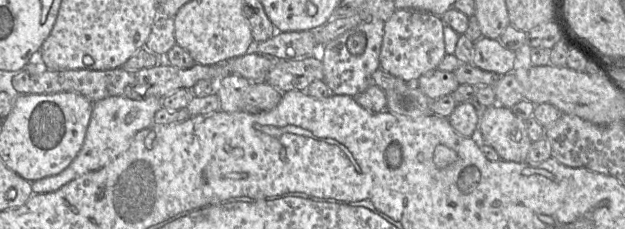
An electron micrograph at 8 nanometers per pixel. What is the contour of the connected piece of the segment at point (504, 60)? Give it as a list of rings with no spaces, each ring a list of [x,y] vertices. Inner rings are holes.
[[[482,37],[474,43],[475,66],[501,76],[512,72],[516,54],[505,48],[498,39]]]

